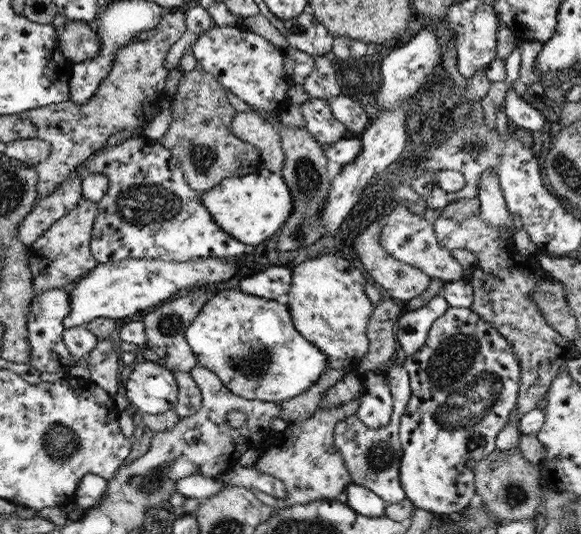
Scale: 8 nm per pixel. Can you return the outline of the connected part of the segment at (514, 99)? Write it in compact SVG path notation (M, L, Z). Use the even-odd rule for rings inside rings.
M507 83L507 87L509 90L504 102L504 111L510 120L510 125L516 125L529 131L541 131L546 125L546 117L532 104L525 102L516 93L512 83Z

